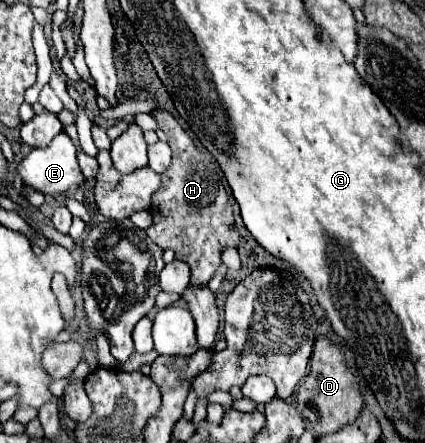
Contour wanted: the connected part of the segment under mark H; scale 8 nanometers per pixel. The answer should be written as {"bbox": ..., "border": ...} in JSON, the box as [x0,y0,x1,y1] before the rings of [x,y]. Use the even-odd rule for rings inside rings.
{"bbox":[145,110,239,286],"border":[[[157,110],[153,116],[159,128],[167,134],[167,142],[173,150],[173,162],[163,172],[161,190],[153,196],[153,204],[149,208],[153,214],[153,226],[145,232],[159,248],[171,248],[175,258],[189,264],[193,286],[207,286],[221,266],[223,246],[239,244],[233,210],[223,186],[223,172],[215,158],[199,146],[169,112]]]}

